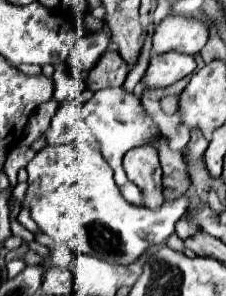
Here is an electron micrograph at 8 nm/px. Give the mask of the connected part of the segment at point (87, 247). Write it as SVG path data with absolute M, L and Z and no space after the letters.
M80 140L70 144L60 144L60 146L46 146L32 158L32 162L26 166L26 172L28 172L28 188L26 188L22 206L30 210L30 218L40 226L40 230L48 234L52 240L62 244L78 240L80 254L92 254L96 258L102 258L112 264L120 264L120 266L132 264L148 246L164 244L166 238L174 234L174 224L190 206L188 194L176 200L166 200L160 210L132 206L122 198L112 178L112 168L102 158L100 150Z

